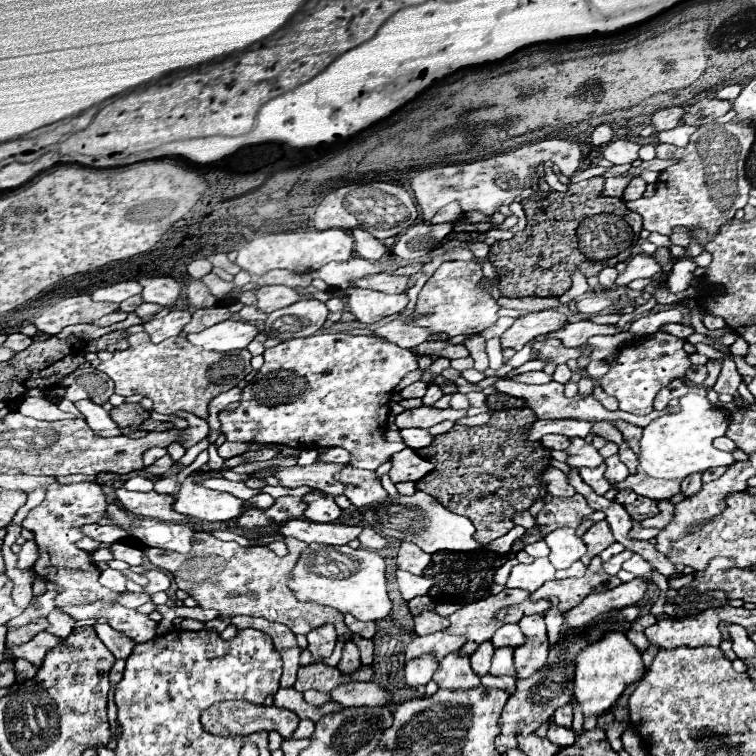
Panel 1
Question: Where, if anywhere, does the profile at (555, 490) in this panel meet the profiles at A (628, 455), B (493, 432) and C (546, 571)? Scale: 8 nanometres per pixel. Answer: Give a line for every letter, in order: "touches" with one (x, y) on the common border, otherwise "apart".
A: apart
B: touches (540, 478)
C: apart

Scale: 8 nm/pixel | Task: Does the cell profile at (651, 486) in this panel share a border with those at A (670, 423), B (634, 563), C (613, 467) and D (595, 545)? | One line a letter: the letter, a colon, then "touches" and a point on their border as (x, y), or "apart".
A: touches (657, 477)
B: apart
C: touches (621, 481)
D: apart

